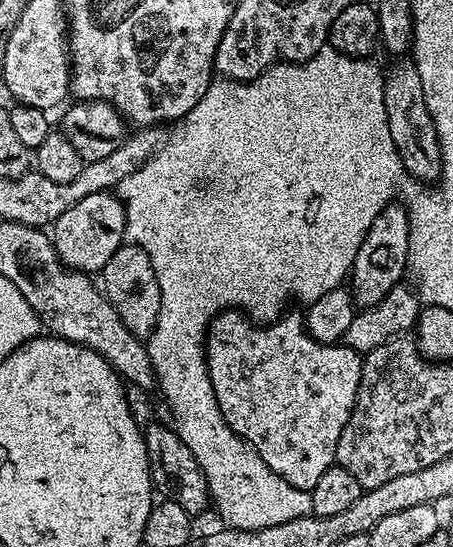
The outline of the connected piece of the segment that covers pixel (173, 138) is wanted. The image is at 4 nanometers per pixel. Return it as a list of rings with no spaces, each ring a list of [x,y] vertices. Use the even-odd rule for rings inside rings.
[[[326,48],[318,52],[315,56],[311,56],[305,62],[277,62],[273,66],[269,66],[259,76],[255,76],[250,82],[231,82],[228,80],[214,80],[210,82],[207,92],[203,92],[203,100],[199,100],[199,104],[195,104],[195,108],[191,108],[191,112],[187,112],[184,118],[180,119],[172,127],[173,130],[162,141],[161,146],[151,155],[143,165],[135,172],[131,172],[131,176],[127,176],[117,185],[115,193],[120,198],[125,206],[125,237],[130,243],[139,248],[143,248],[143,252],[147,252],[147,256],[151,260],[151,268],[155,268],[155,276],[159,280],[159,292],[161,293],[161,303],[159,304],[159,320],[157,326],[153,330],[153,335],[147,339],[147,347],[149,349],[151,364],[153,365],[154,376],[156,378],[156,389],[161,390],[161,394],[165,397],[165,402],[169,405],[169,410],[173,413],[173,422],[171,421],[172,429],[177,431],[179,440],[183,440],[183,444],[187,444],[187,448],[191,448],[191,456],[195,456],[195,460],[199,464],[199,468],[205,474],[205,479],[209,485],[209,495],[212,503],[217,506],[217,514],[222,518],[226,527],[234,530],[262,530],[263,528],[271,528],[275,522],[286,522],[287,520],[295,520],[296,518],[307,518],[313,514],[311,508],[311,496],[309,491],[300,490],[291,484],[287,484],[287,480],[280,478],[275,472],[271,472],[271,468],[267,468],[267,464],[263,464],[263,460],[259,456],[259,452],[255,452],[255,448],[250,446],[248,442],[236,434],[227,424],[227,420],[223,420],[223,412],[219,412],[219,400],[215,400],[215,388],[211,388],[211,376],[209,375],[209,363],[205,357],[205,347],[207,342],[207,331],[209,325],[213,323],[213,319],[219,314],[226,312],[240,312],[248,316],[254,323],[268,324],[277,321],[282,314],[286,313],[288,304],[292,298],[298,298],[302,304],[308,304],[319,300],[319,296],[323,296],[327,292],[338,289],[342,285],[341,282],[346,281],[347,275],[353,269],[353,261],[359,252],[359,248],[365,239],[367,228],[371,228],[371,220],[375,220],[375,216],[379,216],[379,212],[384,206],[390,205],[394,201],[393,198],[397,194],[397,189],[401,186],[401,181],[406,181],[407,175],[405,166],[401,162],[399,152],[395,148],[395,144],[391,140],[391,132],[389,131],[389,117],[385,111],[385,83],[383,81],[382,71],[376,70],[372,66],[372,61],[369,60],[351,60],[345,54],[341,54],[338,50]]]

